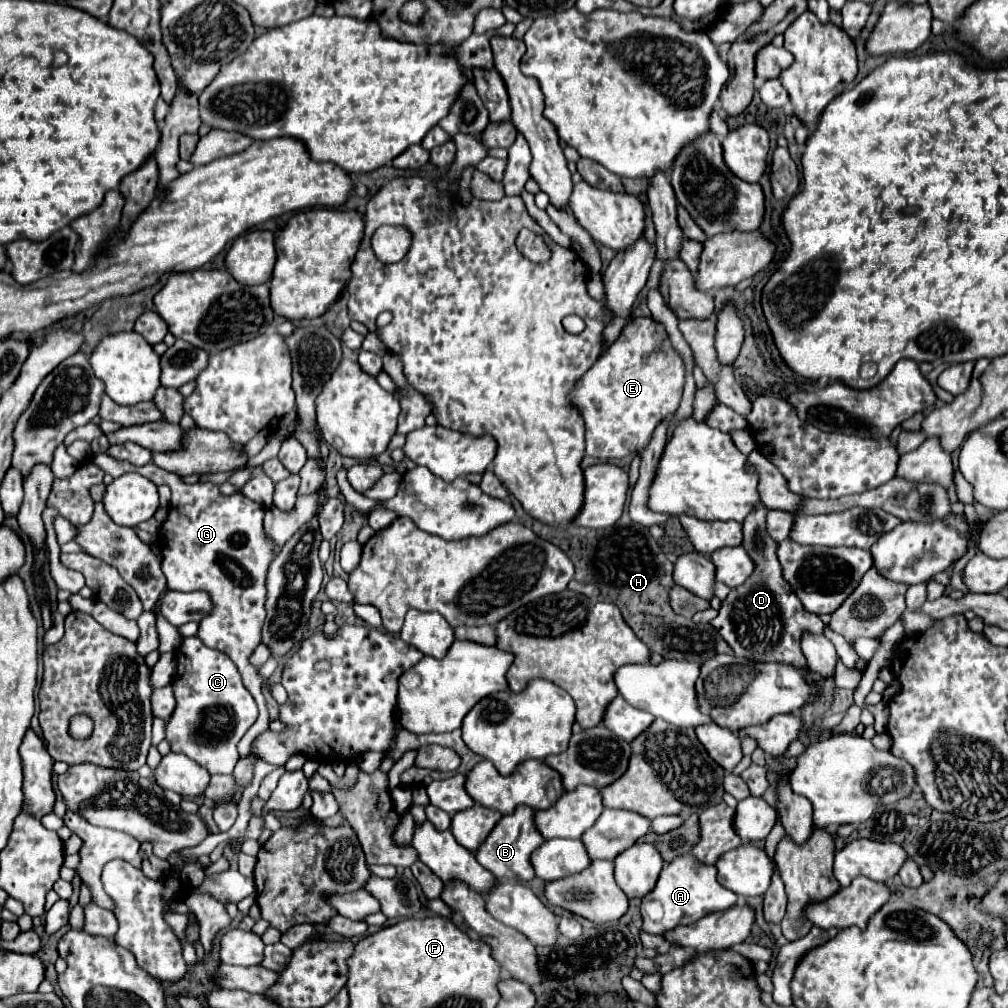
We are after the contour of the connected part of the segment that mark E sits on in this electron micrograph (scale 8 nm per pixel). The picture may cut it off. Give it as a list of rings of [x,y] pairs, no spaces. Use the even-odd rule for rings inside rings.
[[[634,318],[630,320],[620,336],[604,350],[604,354],[596,360],[596,364],[576,382],[576,386],[570,390],[568,400],[578,410],[578,414],[584,420],[586,428],[586,454],[612,460],[612,458],[624,458],[632,452],[640,452],[648,438],[652,436],[652,430],[656,428],[656,422],[660,418],[672,418],[678,410],[680,398],[684,388],[684,362],[668,344],[668,350],[660,350],[660,330],[656,330],[656,322],[652,318]]]

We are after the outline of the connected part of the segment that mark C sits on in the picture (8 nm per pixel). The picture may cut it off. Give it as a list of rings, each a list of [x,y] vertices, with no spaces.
[[[184,638],[176,660],[178,674],[172,684],[176,710],[166,724],[166,738],[174,752],[190,756],[210,774],[232,774],[240,758],[236,746],[258,718],[256,702],[242,684],[236,664],[224,652],[204,646],[200,638]]]

